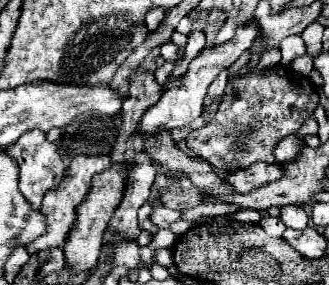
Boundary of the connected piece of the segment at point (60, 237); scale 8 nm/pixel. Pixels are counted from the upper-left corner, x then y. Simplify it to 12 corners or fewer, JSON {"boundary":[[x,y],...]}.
{"boundary":[[76,156],[70,178],[46,194],[47,232],[28,254],[66,244],[76,209],[110,156]]}

